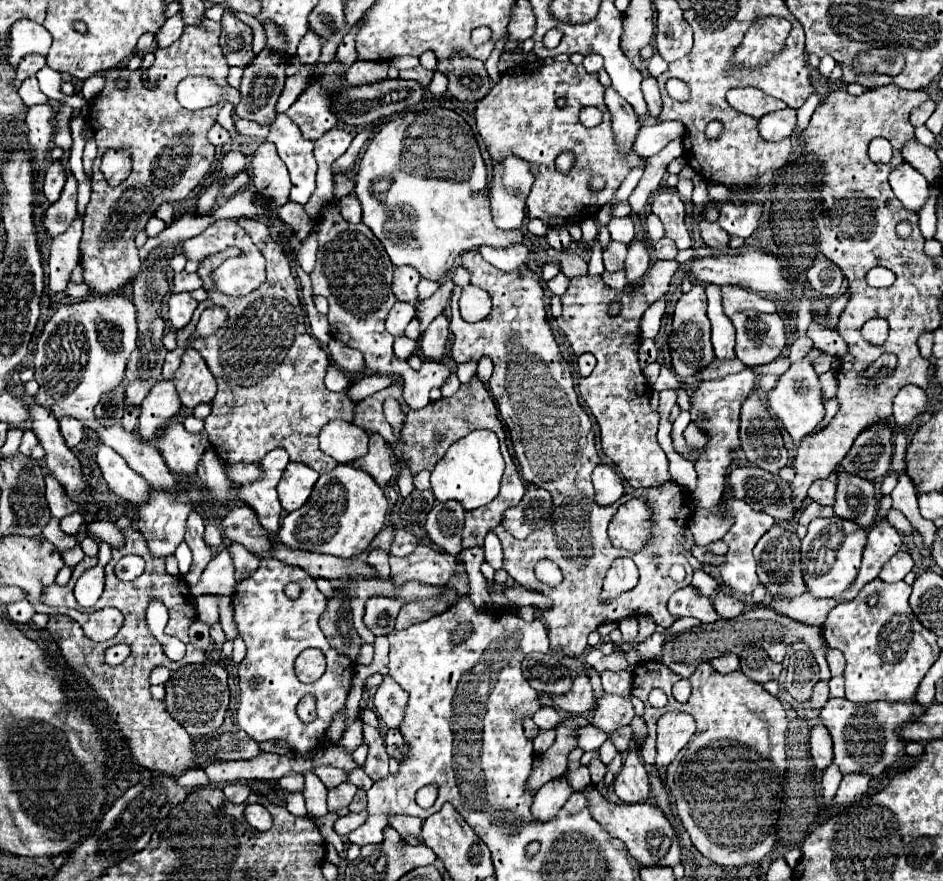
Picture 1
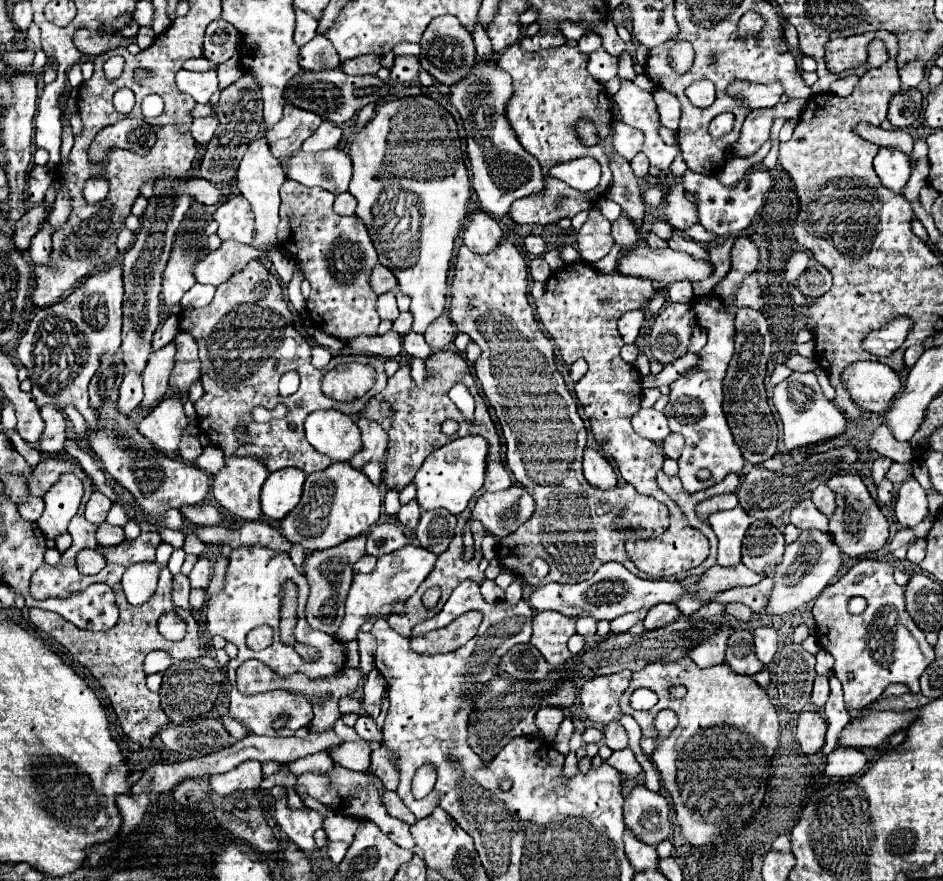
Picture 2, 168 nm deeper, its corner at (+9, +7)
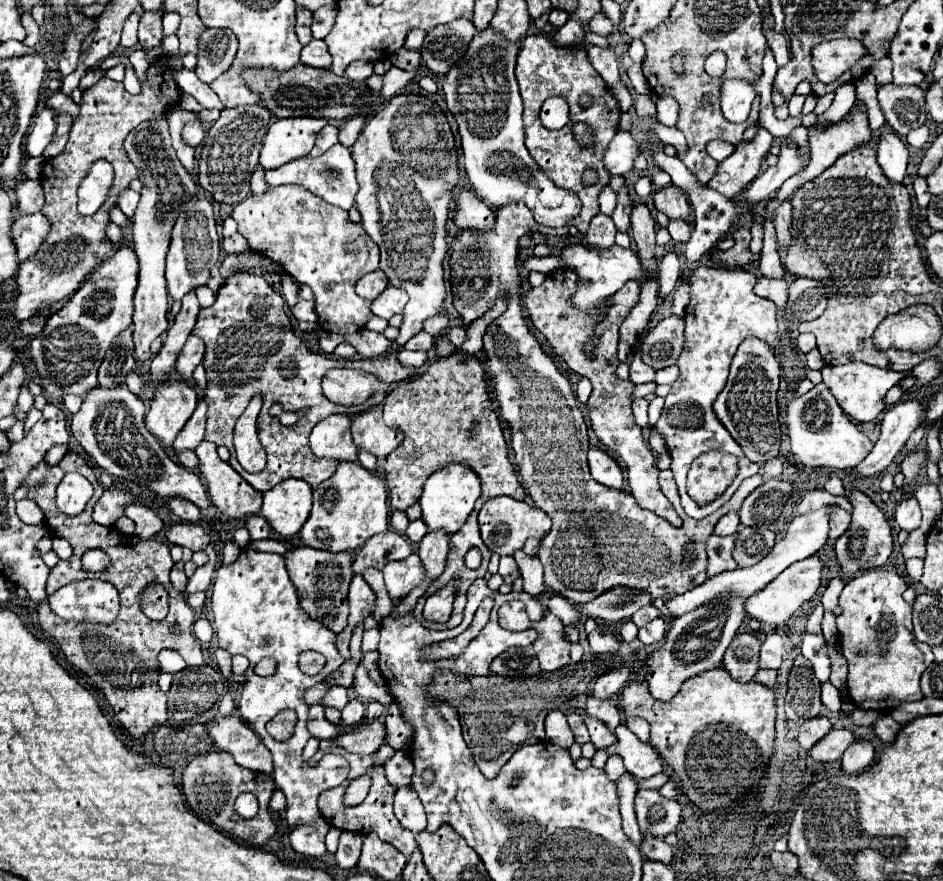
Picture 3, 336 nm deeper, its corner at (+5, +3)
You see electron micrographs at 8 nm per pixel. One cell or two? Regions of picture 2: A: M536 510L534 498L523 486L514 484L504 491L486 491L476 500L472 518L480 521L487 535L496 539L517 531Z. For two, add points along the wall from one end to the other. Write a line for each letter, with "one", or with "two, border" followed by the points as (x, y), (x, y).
A: one

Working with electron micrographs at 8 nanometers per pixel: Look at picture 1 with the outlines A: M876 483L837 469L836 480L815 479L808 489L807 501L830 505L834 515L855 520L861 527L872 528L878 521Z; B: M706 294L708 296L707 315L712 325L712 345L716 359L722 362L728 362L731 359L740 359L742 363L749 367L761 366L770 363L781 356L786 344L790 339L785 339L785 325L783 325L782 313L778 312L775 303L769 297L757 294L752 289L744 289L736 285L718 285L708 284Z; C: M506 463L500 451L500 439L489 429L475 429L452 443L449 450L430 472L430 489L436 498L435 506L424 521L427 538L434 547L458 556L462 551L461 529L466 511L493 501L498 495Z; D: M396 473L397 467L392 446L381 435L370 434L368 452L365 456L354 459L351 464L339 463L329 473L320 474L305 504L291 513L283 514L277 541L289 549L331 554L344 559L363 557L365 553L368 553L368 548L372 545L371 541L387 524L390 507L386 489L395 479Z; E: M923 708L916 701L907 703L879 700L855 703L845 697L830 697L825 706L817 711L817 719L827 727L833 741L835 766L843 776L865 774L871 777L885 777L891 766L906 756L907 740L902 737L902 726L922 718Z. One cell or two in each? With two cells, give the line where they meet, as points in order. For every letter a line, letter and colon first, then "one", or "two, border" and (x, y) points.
A: two, border (836, 480), (835, 493), (833, 505)
B: two, border (722, 287), (720, 289), (722, 311), (731, 322), (735, 331), (734, 355), (736, 358)
C: two, border (436, 501), (453, 499), (466, 510)
D: two, border (349, 464), (364, 470), (385, 489)
E: one

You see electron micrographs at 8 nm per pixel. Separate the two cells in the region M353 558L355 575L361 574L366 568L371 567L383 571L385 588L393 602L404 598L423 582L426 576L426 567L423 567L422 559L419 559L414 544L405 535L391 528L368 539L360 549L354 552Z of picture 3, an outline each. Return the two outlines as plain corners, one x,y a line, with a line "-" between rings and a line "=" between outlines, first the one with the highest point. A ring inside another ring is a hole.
389,528
386,532
372,536
354,552
354,573
361,574
366,568
371,567
383,571
384,566
390,561
403,560
414,551
414,544
405,535
=
416,551
403,560
390,561
383,569
385,588
393,602
409,594
423,582
425,576
426,567
423,567

